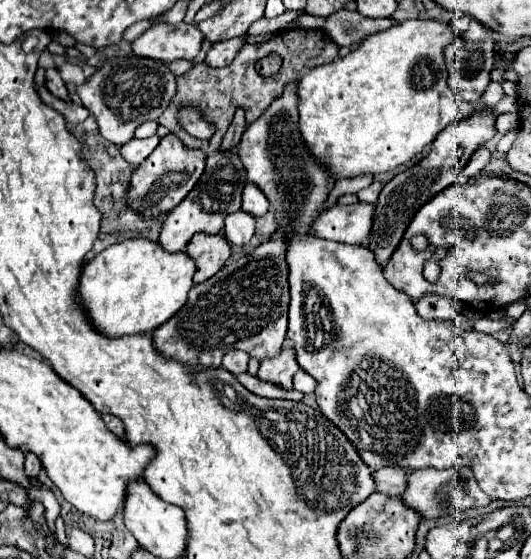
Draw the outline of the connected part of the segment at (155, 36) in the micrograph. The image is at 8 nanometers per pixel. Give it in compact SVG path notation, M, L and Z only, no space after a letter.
M195 24L177 26L151 26L139 38L131 42L133 54L139 58L151 58L163 64L173 60L193 60L201 50L203 34Z

